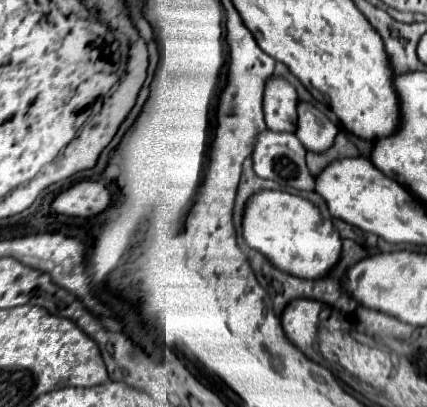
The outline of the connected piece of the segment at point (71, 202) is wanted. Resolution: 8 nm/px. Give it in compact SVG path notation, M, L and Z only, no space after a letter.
M78 182L72 188L64 190L52 202L52 208L58 214L74 216L74 218L92 218L104 212L110 204L110 192L100 182Z

